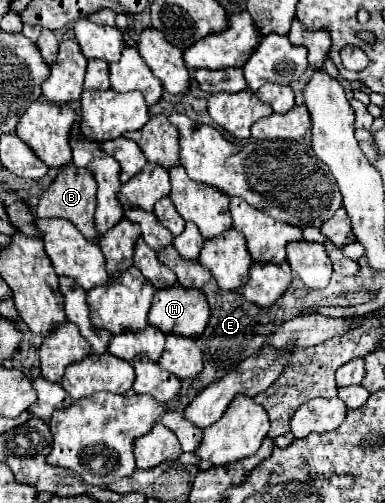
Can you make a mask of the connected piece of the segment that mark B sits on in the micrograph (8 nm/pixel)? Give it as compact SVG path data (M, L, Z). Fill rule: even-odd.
M72 162L66 164L60 174L52 180L38 202L38 218L66 218L70 220L88 240L94 242L94 208L96 208L96 180L88 168L76 168Z

